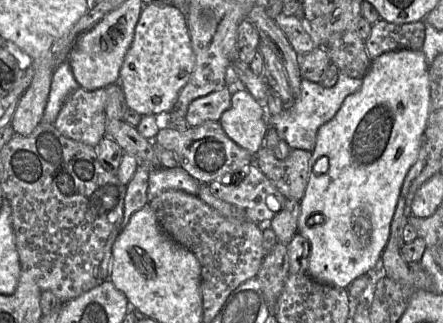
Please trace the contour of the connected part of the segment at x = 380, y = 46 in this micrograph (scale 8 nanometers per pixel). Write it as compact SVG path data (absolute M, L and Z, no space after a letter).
M380 19L372 25L370 36L365 40L366 50L371 59L389 51L422 50L425 35L423 21L393 24Z

